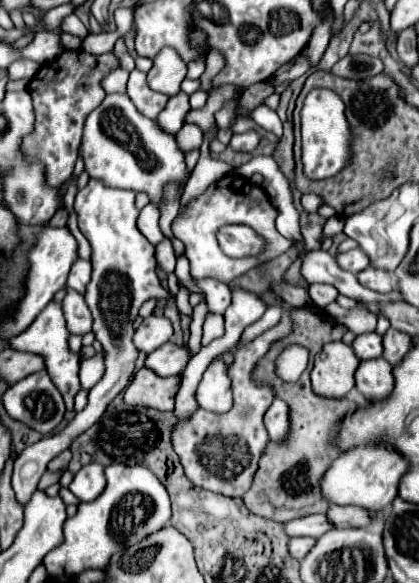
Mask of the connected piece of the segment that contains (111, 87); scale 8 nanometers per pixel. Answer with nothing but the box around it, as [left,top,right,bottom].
[103,69,129,93]

